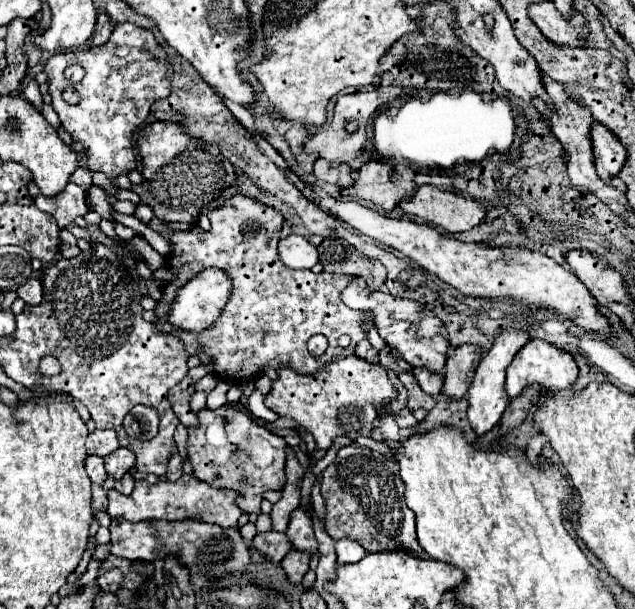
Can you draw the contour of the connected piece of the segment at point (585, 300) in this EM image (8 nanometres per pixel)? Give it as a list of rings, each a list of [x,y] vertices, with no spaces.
[[[306,184],[306,188],[322,206],[326,206],[340,220],[348,222],[360,234],[366,234],[374,238],[376,242],[384,246],[392,246],[398,252],[410,256],[424,270],[438,276],[440,280],[454,286],[466,296],[512,298],[514,302],[520,302],[520,304],[534,304],[534,306],[554,310],[562,314],[564,318],[574,320],[578,326],[582,326],[588,332],[600,332],[600,334],[610,332],[610,324],[594,306],[596,300],[592,298],[588,288],[566,266],[556,264],[552,258],[548,258],[542,252],[528,250],[528,248],[494,248],[494,246],[478,244],[478,242],[466,244],[466,242],[442,236],[436,228],[428,224],[416,224],[406,218],[402,220],[388,218],[372,208],[358,204],[356,200],[340,202],[332,198],[328,192],[324,192],[320,186]]]

